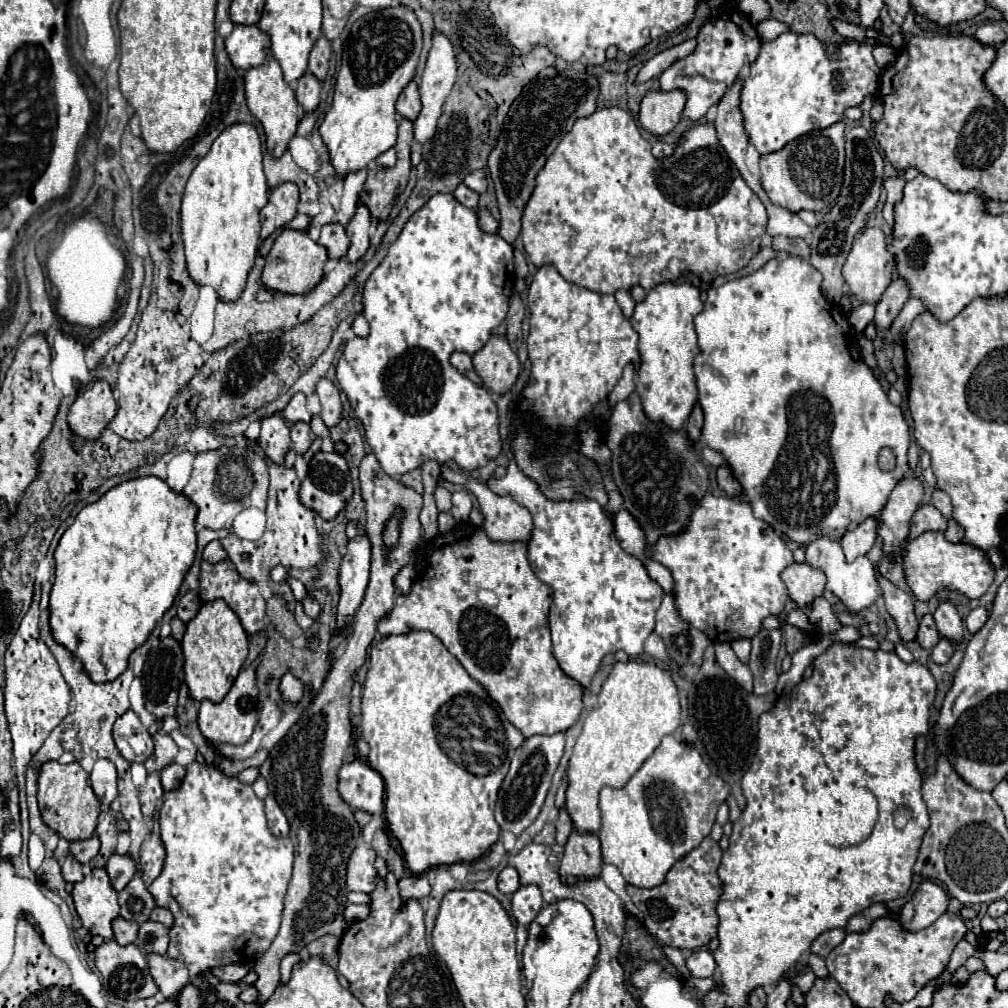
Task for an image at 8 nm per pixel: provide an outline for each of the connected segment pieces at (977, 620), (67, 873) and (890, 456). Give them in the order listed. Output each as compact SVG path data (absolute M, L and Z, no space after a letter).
M986 606L974 608L974 610L968 614L968 618L966 618L966 628L968 628L968 632L970 632L970 634L976 634L976 632L986 624L986 620L988 620L988 608L986 608Z
M68 854L62 862L62 876L66 882L72 882L72 884L80 882L84 878L84 868L72 854Z
M882 448L880 454L878 454L878 466L882 468L882 470L892 470L894 464L896 464L894 452L892 452L890 448Z

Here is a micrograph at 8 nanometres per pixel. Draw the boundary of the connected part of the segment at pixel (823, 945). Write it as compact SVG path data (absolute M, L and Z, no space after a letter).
M834 928L834 930L828 930L824 934L820 934L814 942L812 942L812 948L810 952L812 954L818 954L820 958L826 958L846 936L846 930L844 928Z

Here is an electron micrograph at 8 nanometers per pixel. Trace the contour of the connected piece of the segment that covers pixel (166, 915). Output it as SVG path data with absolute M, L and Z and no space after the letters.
M156 906L156 908L152 910L152 916L150 916L150 918L156 920L156 922L162 922L162 924L168 926L168 928L174 926L174 916L172 916L172 912L170 912L168 908L160 908L160 906Z

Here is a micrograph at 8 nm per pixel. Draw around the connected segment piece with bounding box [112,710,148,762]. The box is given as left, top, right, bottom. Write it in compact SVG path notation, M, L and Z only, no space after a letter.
M132 710L124 712L124 714L118 716L118 720L114 722L112 732L114 732L116 748L118 748L118 752L120 752L128 762L144 762L144 760L148 758L148 756L138 756L138 754L132 750L132 746L126 742L126 736L128 736L128 734L140 732L140 730L142 730L142 722L140 722L140 718L138 718Z

